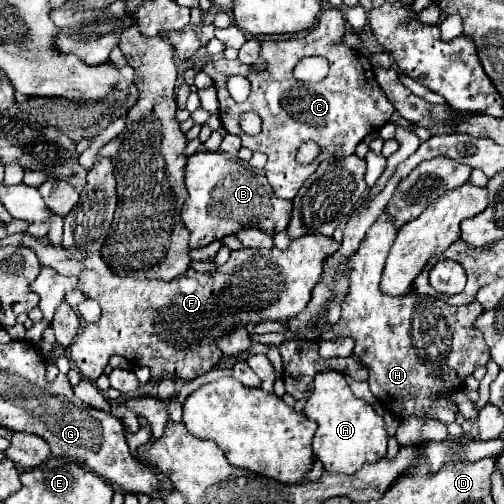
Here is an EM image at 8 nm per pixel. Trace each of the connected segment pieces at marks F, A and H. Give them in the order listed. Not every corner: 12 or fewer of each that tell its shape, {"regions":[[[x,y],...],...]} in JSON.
{"regions":[[[331,237],[231,251],[213,273],[121,277],[41,245],[101,305],[69,353],[89,381],[111,355],[183,381],[233,327],[311,301]],[[341,373],[315,377],[313,455],[353,475],[385,457],[383,417]],[[383,211],[349,259],[341,319],[393,415],[451,423],[489,349],[477,301],[383,293]]]}

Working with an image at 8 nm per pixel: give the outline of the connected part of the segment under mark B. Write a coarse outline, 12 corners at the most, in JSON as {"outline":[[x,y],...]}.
{"outline":[[219,151],[191,155],[191,247],[245,227],[279,233],[293,203]]}

